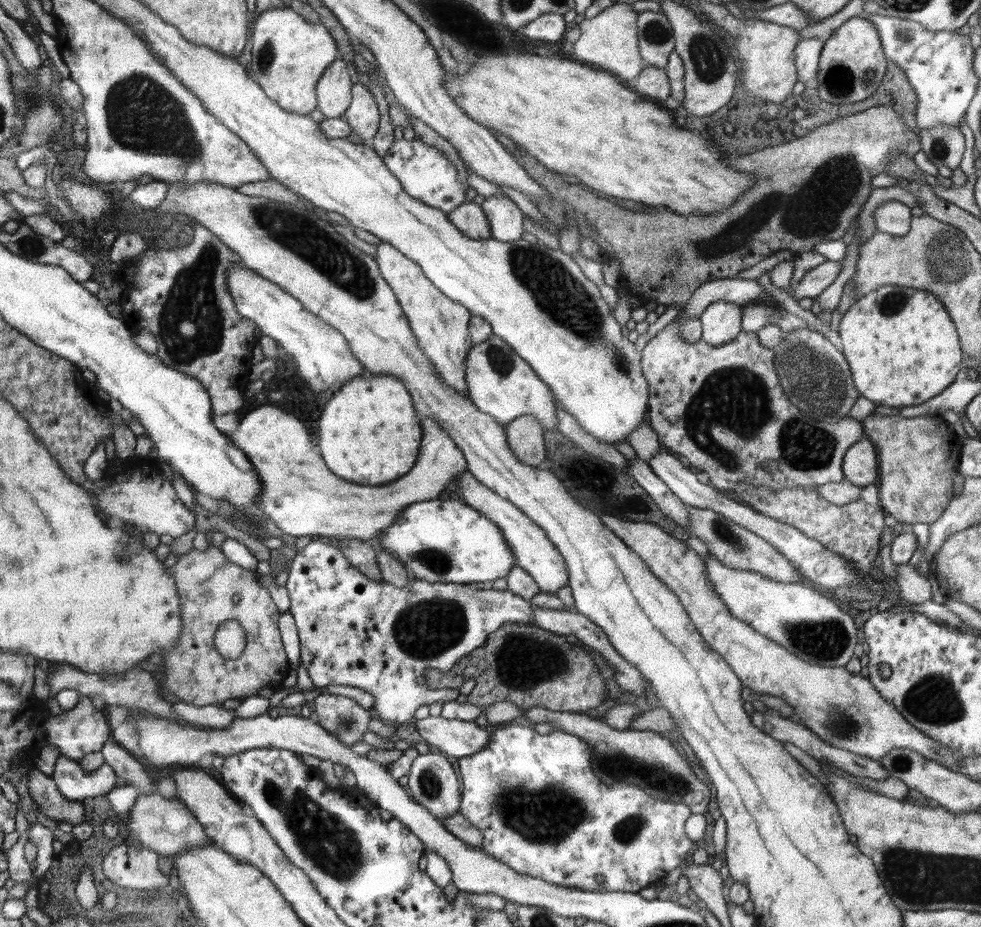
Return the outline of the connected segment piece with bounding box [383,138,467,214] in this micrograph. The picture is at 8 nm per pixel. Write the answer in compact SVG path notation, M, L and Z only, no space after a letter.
M419 138L394 140L390 150L383 156L383 164L398 179L406 194L424 202L426 206L439 208L446 214L466 202L467 191L458 182L458 173L449 161L440 150L424 144Z

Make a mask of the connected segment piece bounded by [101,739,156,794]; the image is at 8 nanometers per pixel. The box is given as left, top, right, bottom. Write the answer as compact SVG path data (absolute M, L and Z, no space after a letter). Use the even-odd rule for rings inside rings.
M106 740L104 746L101 748L102 756L104 757L104 762L109 764L114 770L118 778L124 778L125 784L134 786L139 794L152 794L156 793L156 786L152 783L153 780L148 777L146 770L125 748L118 746L114 740Z

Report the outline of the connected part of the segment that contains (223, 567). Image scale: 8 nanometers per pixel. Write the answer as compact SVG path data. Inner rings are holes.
M210 544L204 551L193 548L186 554L178 555L176 563L168 568L168 574L176 582L182 624L178 643L169 652L161 652L164 663L164 680L161 684L164 684L164 691L170 698L194 706L233 705L256 695L262 688L275 688L282 684L291 670L278 628L280 612L268 590L258 583L255 570L232 564L224 556L221 547ZM226 620L237 620L245 632L245 648L236 659L224 658L215 648L216 631Z

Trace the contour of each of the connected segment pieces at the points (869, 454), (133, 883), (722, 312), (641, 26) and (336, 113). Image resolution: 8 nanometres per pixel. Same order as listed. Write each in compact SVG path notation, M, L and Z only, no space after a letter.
M867 439L860 440L844 453L841 464L844 479L860 487L876 484L879 480L878 462L873 445Z
M124 844L114 846L109 854L104 858L102 869L106 878L114 885L123 888L132 888L142 891L155 891L160 889L167 889L170 878L164 875L157 865L158 854L149 850L148 848L134 848L134 846L127 846Z
M720 300L710 303L701 314L702 340L712 348L727 347L741 327L743 306Z
M639 12L636 18L638 48L646 65L666 68L668 55L674 51L675 36L662 12Z
M334 59L316 83L318 110L324 118L338 118L346 112L352 100L350 66L341 59Z

